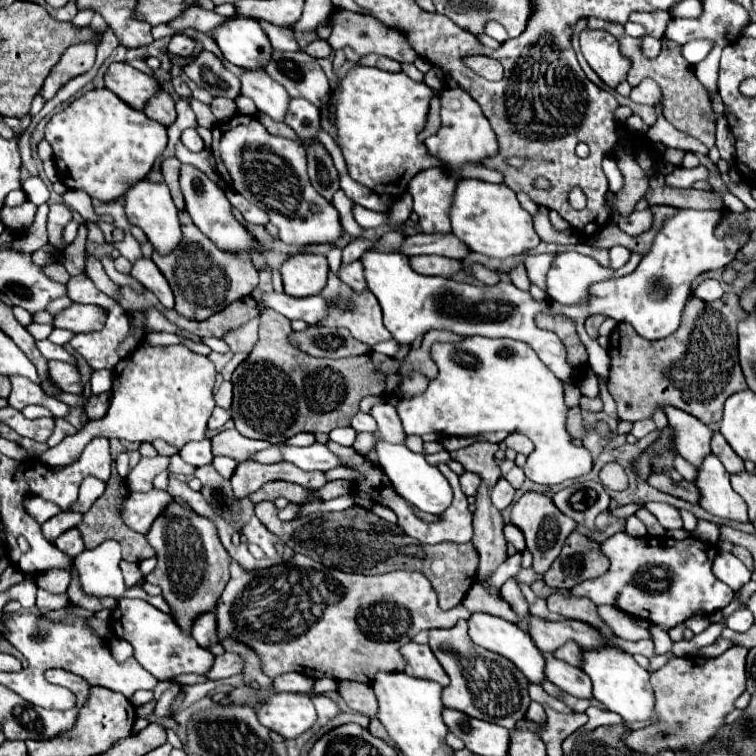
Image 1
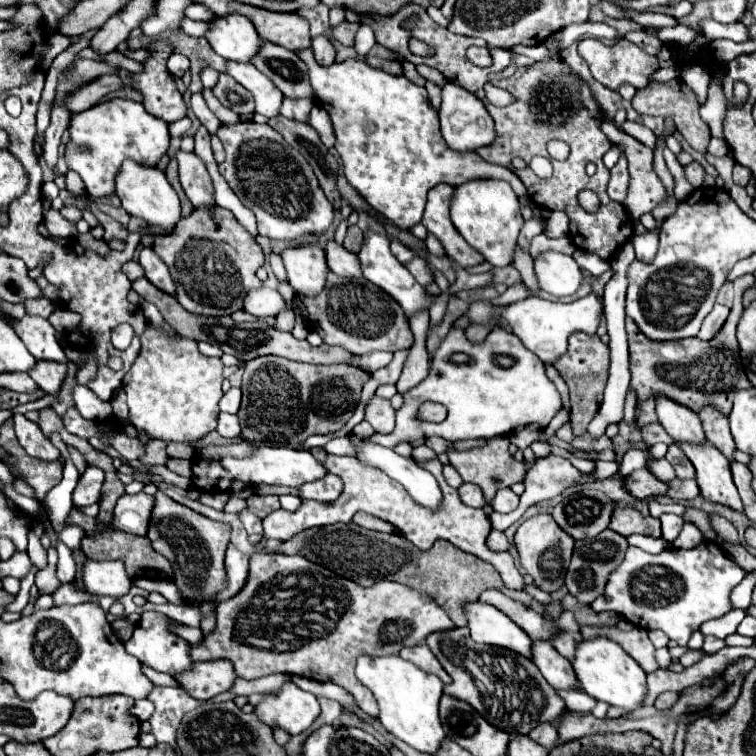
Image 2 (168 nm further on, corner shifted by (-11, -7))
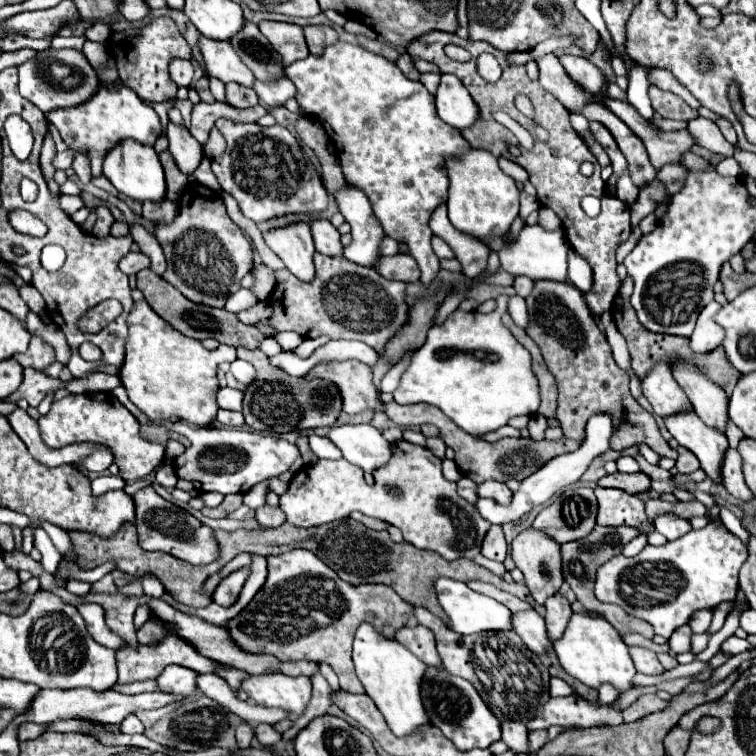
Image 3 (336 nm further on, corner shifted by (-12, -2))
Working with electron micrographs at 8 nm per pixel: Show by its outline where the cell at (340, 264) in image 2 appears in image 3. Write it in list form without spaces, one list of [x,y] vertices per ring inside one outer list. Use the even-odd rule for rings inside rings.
[[[312,219],[310,231],[318,253],[324,255],[342,255],[342,243],[338,229],[328,219]]]

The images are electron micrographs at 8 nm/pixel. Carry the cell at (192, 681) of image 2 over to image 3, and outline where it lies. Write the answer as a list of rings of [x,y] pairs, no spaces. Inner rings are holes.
[[[168,665],[156,679],[156,685],[158,691],[192,695],[196,691],[196,675],[198,673],[194,673],[192,669],[184,669],[180,665]]]

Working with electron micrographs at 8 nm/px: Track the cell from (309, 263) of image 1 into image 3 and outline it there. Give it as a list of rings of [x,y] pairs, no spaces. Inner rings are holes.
[[[292,223],[264,233],[266,245],[284,261],[286,269],[302,281],[312,281],[314,275],[314,243],[308,223]]]

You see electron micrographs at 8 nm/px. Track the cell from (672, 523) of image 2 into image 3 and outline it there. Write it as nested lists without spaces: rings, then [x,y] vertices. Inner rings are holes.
[[[660,515],[656,517],[656,523],[654,523],[656,531],[660,531],[668,541],[674,541],[682,535],[686,535],[688,531],[692,531],[692,525],[684,519],[676,519],[674,515]]]

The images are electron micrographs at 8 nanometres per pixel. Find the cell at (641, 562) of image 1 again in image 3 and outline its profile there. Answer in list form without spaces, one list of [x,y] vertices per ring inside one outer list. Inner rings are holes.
[[[710,521],[704,529],[662,547],[646,545],[636,557],[618,555],[606,561],[596,575],[596,597],[620,605],[628,615],[650,623],[656,635],[670,639],[698,609],[714,609],[722,601],[736,599],[738,571],[746,557],[746,545],[720,521]]]

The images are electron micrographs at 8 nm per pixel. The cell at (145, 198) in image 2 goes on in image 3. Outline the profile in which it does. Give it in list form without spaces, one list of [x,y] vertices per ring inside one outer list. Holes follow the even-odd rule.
[[[124,139],[118,145],[114,145],[106,157],[104,157],[104,175],[110,179],[110,183],[124,195],[138,199],[138,201],[160,201],[166,197],[166,181],[164,181],[164,169],[158,161],[158,153],[154,147],[142,145],[134,139]]]

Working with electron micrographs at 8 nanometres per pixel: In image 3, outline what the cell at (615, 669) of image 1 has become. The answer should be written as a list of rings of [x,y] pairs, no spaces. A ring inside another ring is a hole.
[[[574,613],[568,621],[568,627],[564,629],[562,639],[554,641],[554,651],[558,655],[558,661],[562,669],[586,683],[588,687],[600,687],[602,683],[612,683],[614,687],[628,689],[632,677],[636,675],[634,663],[628,655],[628,647],[622,641],[620,633],[600,615],[582,615]]]

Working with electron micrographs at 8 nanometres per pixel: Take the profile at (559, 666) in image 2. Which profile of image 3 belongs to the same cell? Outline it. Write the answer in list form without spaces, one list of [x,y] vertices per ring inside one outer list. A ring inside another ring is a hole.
[[[534,609],[512,613],[512,631],[516,631],[522,637],[522,641],[528,645],[528,649],[534,651],[536,655],[542,655],[552,647],[544,619]]]

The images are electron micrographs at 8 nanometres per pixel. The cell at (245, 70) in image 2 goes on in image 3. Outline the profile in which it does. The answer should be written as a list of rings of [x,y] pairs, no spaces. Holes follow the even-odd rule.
[[[200,35],[198,49],[204,57],[208,77],[216,77],[222,83],[234,81],[252,87],[254,75],[248,71],[248,67],[244,67],[244,63],[240,63],[240,57],[236,55],[236,51],[232,51],[232,45],[228,41],[216,41]]]

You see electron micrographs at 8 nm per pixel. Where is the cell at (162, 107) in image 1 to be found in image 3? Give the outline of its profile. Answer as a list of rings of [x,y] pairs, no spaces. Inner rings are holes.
[[[168,15],[156,17],[142,29],[126,29],[120,33],[112,33],[106,45],[116,61],[120,81],[134,89],[142,101],[162,103],[176,99],[178,87],[168,75],[168,65],[172,59],[192,59],[192,49],[188,47],[186,39],[180,35],[176,23]]]

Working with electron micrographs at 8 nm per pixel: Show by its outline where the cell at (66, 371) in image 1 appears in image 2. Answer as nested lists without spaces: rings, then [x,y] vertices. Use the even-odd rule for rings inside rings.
[[[41,360],[41,362],[37,362],[37,368],[29,372],[29,376],[39,384],[39,388],[43,392],[57,394],[61,390],[61,386],[63,386],[65,376],[67,376],[67,366]]]

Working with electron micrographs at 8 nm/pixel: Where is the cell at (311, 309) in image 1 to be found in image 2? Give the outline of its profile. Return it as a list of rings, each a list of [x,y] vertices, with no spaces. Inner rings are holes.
[[[261,286],[255,292],[249,292],[245,300],[245,310],[257,318],[277,316],[281,310],[285,310],[285,306],[287,306],[285,298],[277,290],[271,290],[267,286]]]

